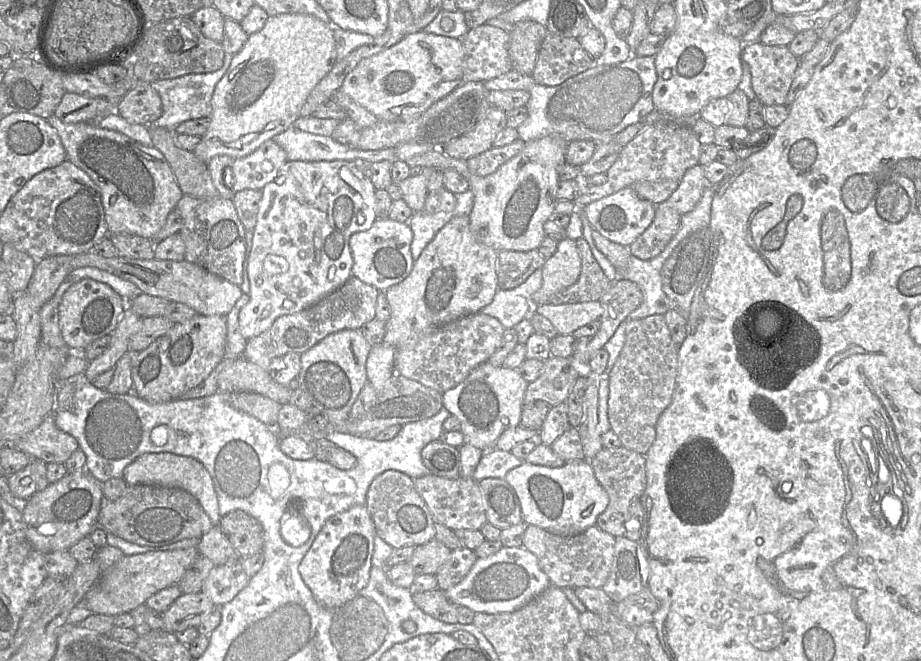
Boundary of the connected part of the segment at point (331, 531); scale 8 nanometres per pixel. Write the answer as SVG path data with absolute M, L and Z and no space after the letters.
M365 504L330 517L301 560L298 571L315 600L337 609L359 595L369 581L374 550L375 526Z

